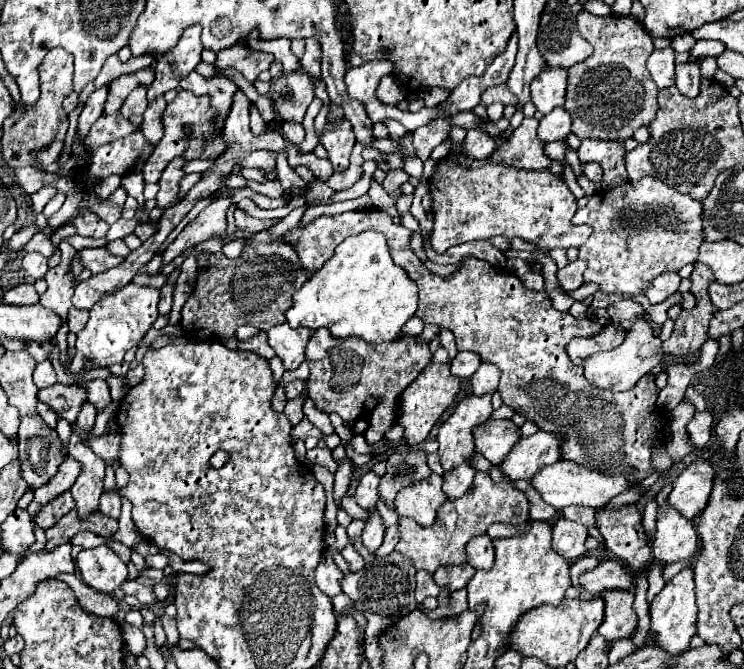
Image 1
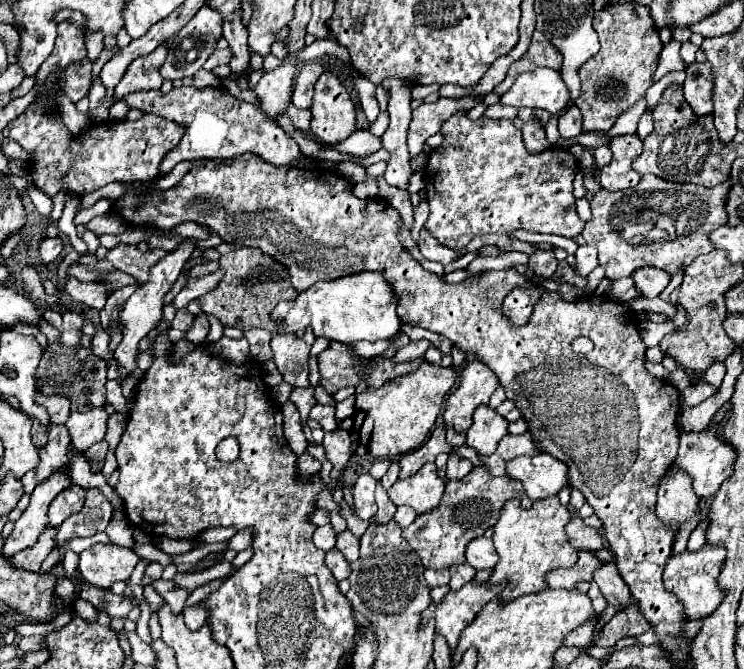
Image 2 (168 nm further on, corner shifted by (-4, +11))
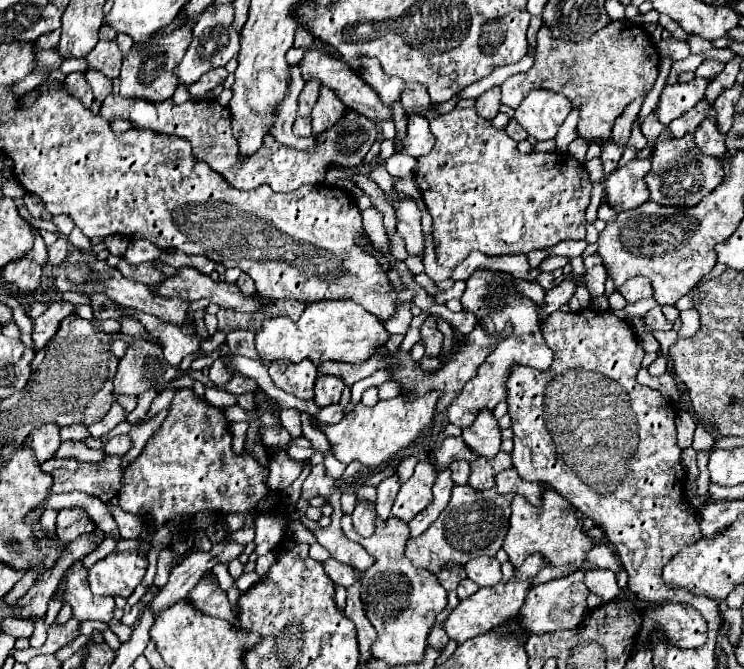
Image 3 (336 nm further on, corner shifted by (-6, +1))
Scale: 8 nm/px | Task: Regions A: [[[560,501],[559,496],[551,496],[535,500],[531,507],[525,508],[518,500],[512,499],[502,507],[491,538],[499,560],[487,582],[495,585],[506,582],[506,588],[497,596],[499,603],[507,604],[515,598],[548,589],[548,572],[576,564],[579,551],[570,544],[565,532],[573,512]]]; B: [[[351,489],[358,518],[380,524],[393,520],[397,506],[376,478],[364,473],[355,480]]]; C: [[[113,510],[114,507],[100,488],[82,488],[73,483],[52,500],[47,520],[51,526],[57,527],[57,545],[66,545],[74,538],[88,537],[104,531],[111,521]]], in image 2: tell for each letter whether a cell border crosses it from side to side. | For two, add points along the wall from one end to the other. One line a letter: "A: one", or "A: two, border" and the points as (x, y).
A: one
B: two, border (379, 483), (374, 491), (376, 511), (371, 518), (372, 520)
C: two, border (85, 488), (82, 507), (56, 526)

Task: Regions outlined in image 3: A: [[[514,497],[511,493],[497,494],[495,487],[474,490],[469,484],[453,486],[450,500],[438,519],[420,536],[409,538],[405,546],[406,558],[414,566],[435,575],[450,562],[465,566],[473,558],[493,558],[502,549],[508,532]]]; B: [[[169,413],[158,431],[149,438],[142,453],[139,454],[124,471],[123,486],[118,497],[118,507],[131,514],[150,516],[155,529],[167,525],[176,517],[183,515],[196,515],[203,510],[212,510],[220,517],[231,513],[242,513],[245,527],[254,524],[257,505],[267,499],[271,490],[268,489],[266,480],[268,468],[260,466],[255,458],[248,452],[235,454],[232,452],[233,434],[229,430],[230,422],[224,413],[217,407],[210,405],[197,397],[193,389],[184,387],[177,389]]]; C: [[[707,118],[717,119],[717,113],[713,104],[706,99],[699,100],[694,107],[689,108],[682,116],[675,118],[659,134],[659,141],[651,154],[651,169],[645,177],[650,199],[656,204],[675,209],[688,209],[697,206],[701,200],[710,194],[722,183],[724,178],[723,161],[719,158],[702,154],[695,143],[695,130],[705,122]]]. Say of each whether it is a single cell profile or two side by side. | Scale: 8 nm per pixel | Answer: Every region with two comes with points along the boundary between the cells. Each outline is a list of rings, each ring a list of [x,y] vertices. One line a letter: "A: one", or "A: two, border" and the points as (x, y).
A: one
B: one
C: two, border (666, 130), (671, 137), (681, 137), (686, 133), (692, 135)

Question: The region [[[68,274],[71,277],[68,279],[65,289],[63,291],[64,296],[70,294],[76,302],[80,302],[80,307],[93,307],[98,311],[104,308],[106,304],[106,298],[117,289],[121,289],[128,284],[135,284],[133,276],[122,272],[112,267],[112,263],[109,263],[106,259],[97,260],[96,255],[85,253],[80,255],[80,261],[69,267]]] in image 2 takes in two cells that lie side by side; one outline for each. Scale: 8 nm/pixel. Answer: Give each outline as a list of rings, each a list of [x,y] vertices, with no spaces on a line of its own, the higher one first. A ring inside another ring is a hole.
[[[89,253],[80,255],[80,261],[69,267],[68,274],[81,282],[107,283],[115,291],[136,282],[133,276],[113,268],[108,260],[97,260],[96,255]]]
[[[71,277],[67,281],[63,293],[66,297],[67,294],[70,294],[76,302],[80,302],[80,307],[93,307],[100,311],[106,304],[106,298],[114,291],[107,283],[81,282]]]

